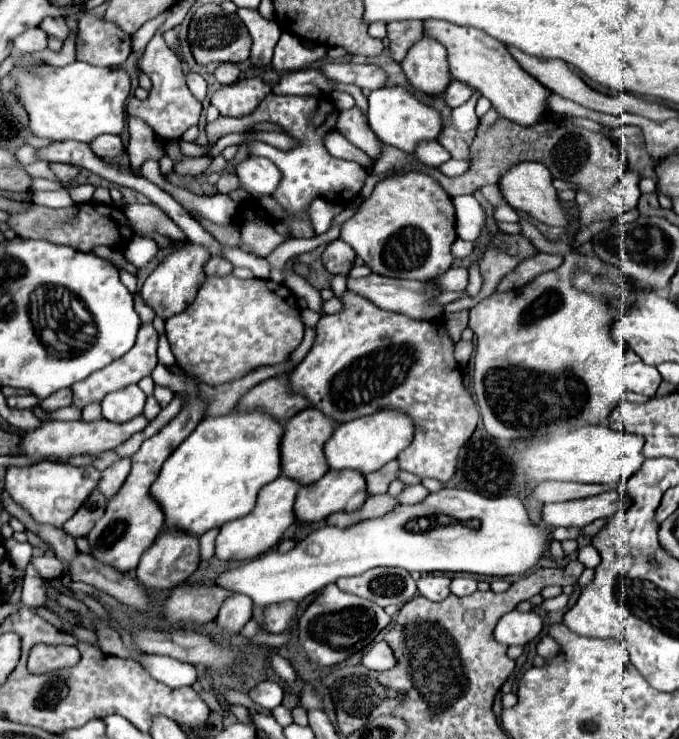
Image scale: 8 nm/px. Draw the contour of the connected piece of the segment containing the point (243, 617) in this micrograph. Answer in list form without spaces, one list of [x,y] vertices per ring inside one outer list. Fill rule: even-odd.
[[[232,594],[224,600],[218,612],[218,626],[228,634],[238,634],[240,628],[252,618],[252,600],[244,594]]]

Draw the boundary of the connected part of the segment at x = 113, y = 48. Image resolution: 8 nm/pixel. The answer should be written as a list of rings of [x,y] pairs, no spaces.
[[[84,14],[78,26],[82,38],[82,44],[76,48],[78,60],[102,68],[118,68],[130,56],[130,36],[116,24]]]

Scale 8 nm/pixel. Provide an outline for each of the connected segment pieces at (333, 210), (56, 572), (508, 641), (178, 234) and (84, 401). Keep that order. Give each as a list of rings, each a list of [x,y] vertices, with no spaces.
[[[316,200],[316,202],[312,202],[312,208],[308,210],[308,214],[312,216],[310,220],[312,220],[312,224],[314,224],[316,234],[324,234],[324,232],[330,228],[332,220],[334,220],[342,210],[344,210],[342,206],[330,204],[330,202],[326,202],[326,200]]]
[[[54,556],[32,558],[30,562],[36,566],[36,570],[38,570],[44,578],[50,578],[50,580],[52,580],[52,578],[60,578],[60,576],[68,574],[68,566],[66,566],[62,560],[54,558]]]
[[[512,610],[500,618],[494,638],[504,646],[524,646],[542,630],[542,618],[536,612]]]
[[[126,204],[124,214],[138,232],[158,232],[175,242],[188,241],[186,234],[156,204]]]
[[[142,324],[140,332],[138,332],[138,338],[136,338],[136,344],[134,348],[130,348],[120,360],[114,360],[110,366],[106,366],[104,370],[98,370],[94,376],[88,376],[86,380],[82,382],[76,382],[70,390],[72,390],[72,404],[76,408],[84,408],[92,402],[102,402],[102,398],[110,392],[116,392],[116,390],[122,390],[130,384],[138,384],[142,378],[150,376],[152,374],[152,368],[156,368],[158,364],[158,356],[156,356],[156,348],[158,348],[158,334],[154,330],[152,324]]]

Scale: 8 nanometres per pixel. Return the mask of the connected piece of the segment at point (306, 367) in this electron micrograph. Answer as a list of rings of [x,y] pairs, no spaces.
[[[352,290],[342,294],[342,304],[344,308],[340,314],[322,316],[318,322],[316,342],[308,356],[290,372],[290,386],[302,396],[308,396],[314,408],[322,410],[336,422],[356,420],[358,416],[374,414],[384,408],[406,412],[410,418],[414,418],[416,434],[412,444],[398,456],[400,468],[420,478],[436,478],[440,482],[452,480],[456,474],[458,452],[472,436],[480,420],[472,392],[466,388],[460,364],[454,358],[456,342],[450,338],[442,322],[414,320],[398,312],[382,310]]]

